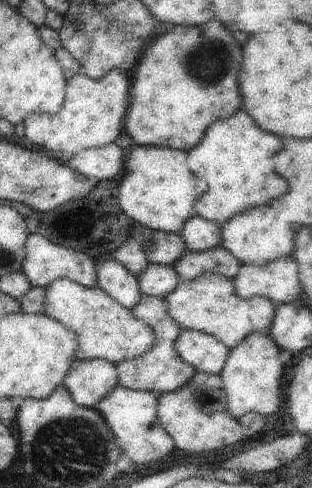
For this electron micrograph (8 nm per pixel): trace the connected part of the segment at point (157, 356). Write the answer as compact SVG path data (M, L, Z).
M142 295L139 303L132 309L132 313L147 323L155 332L155 345L142 356L119 361L116 364L119 385L131 390L150 390L156 394L176 391L186 385L188 380L196 374L195 366L185 362L175 348L175 341L182 335L183 326L171 317L168 302L164 298Z

